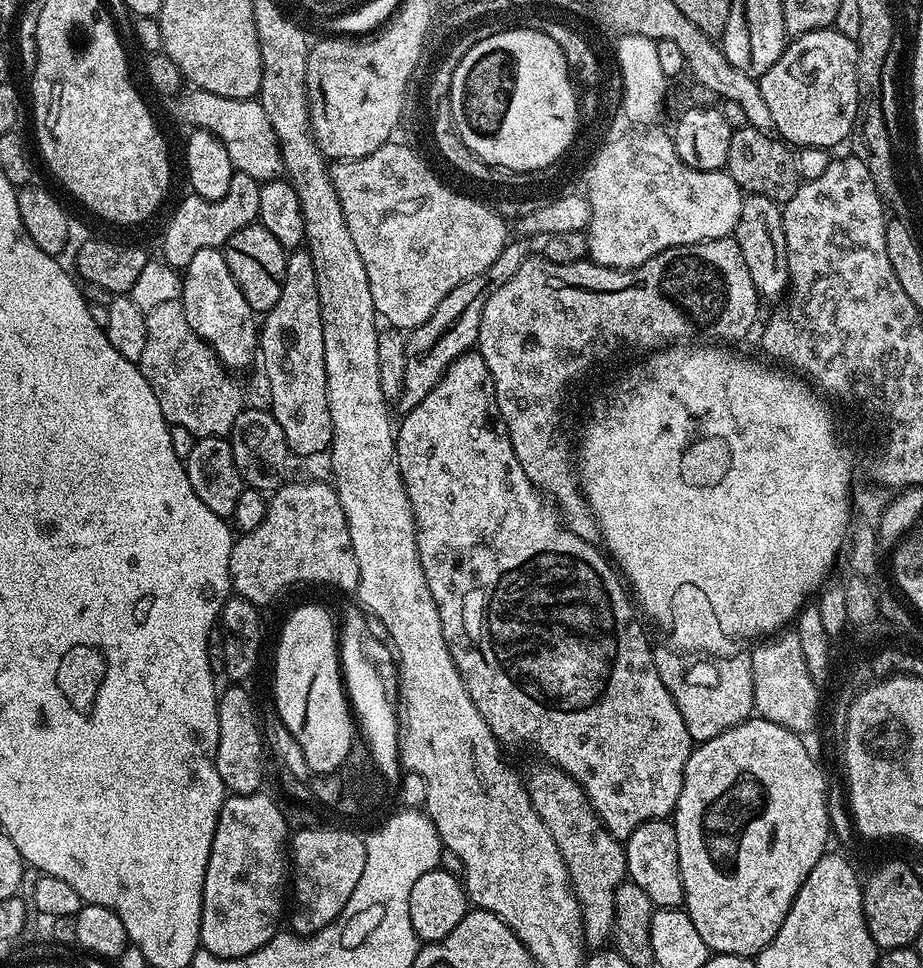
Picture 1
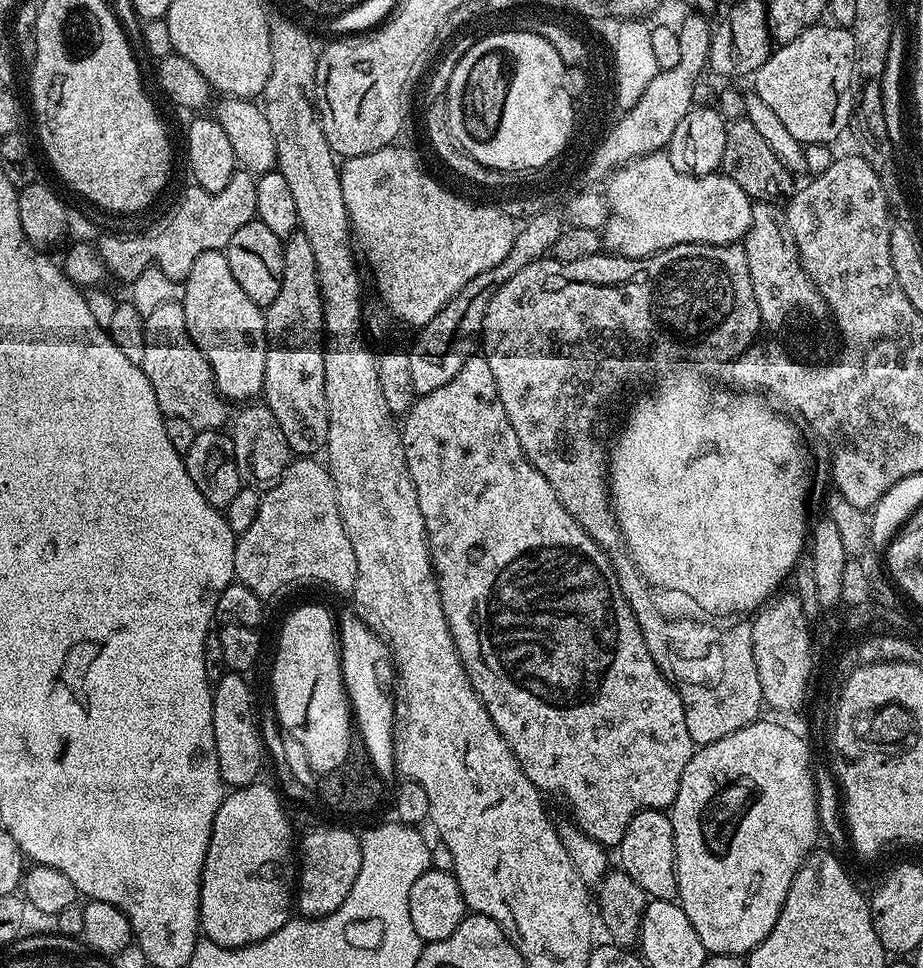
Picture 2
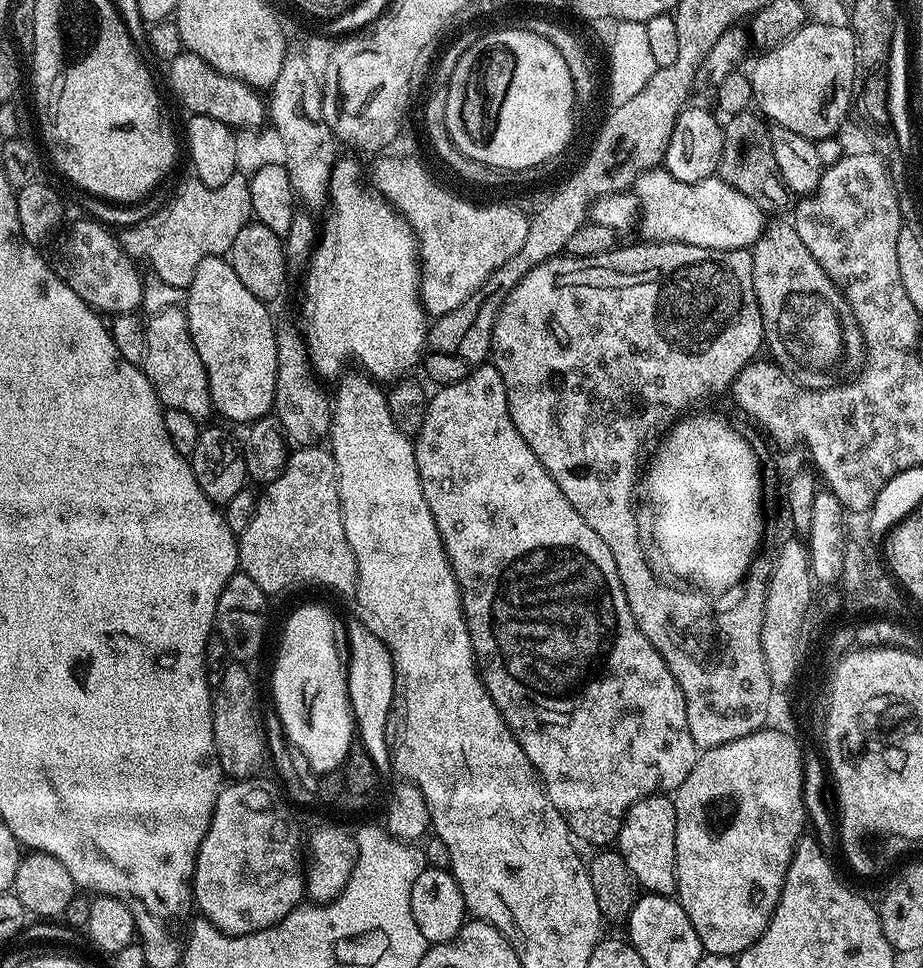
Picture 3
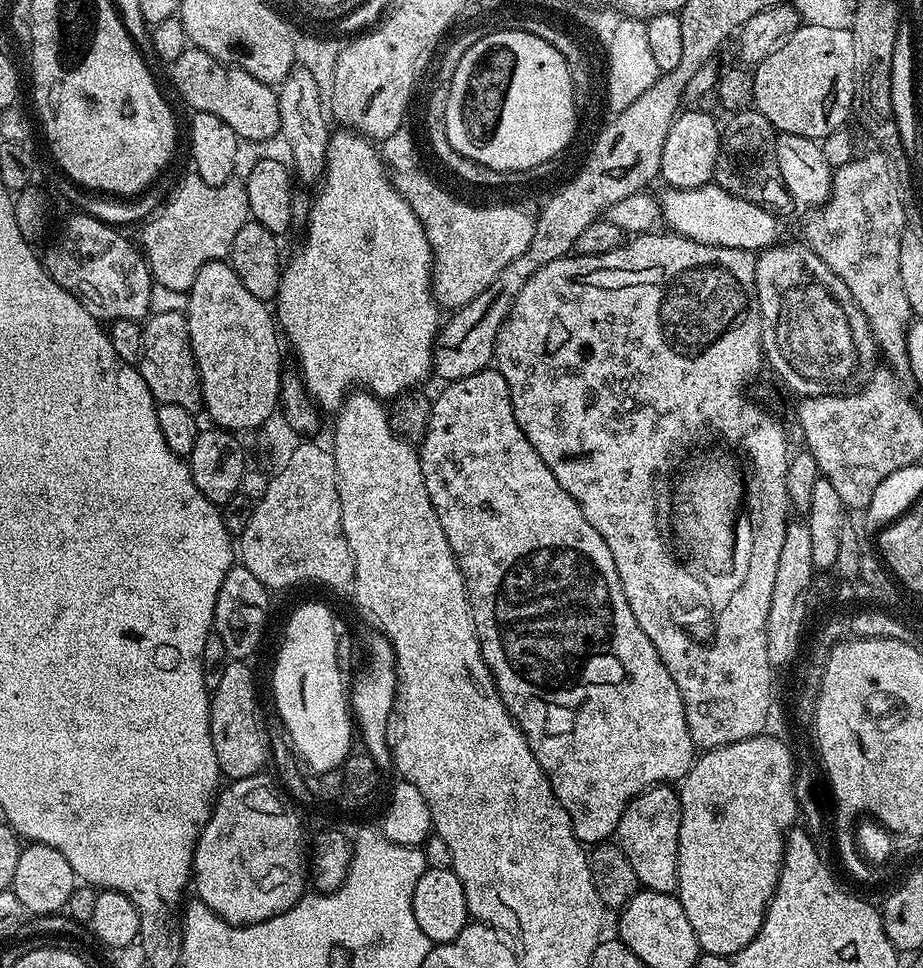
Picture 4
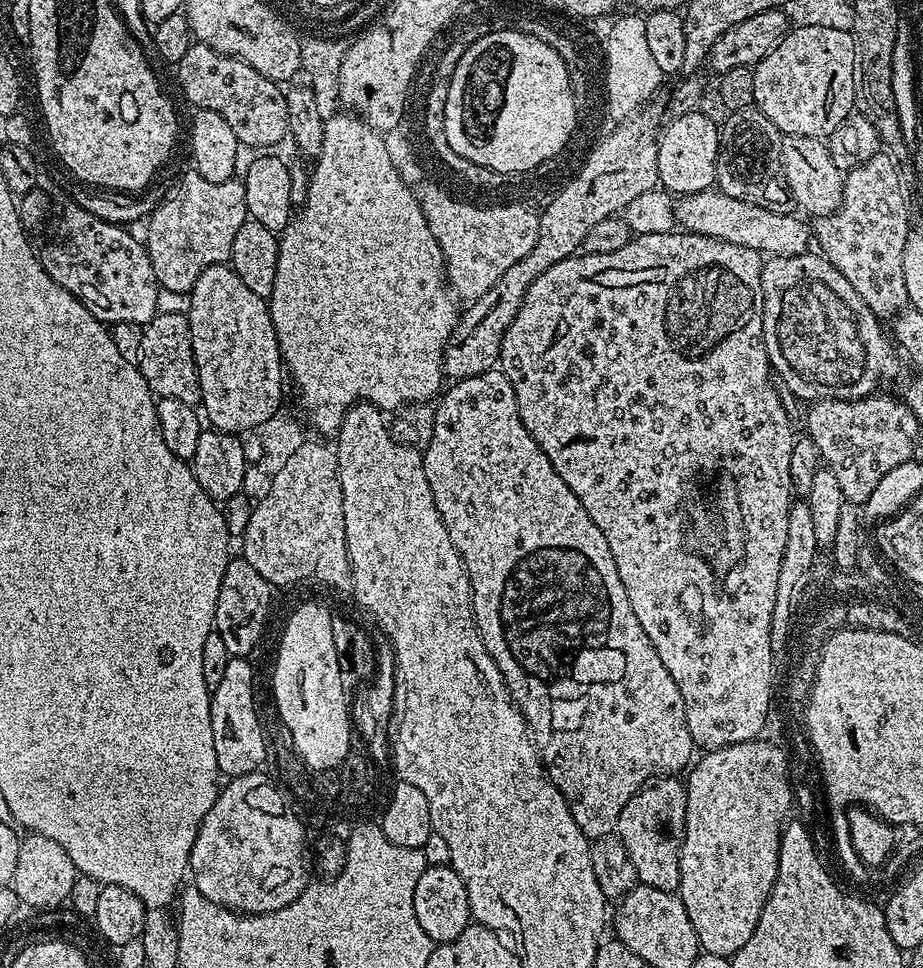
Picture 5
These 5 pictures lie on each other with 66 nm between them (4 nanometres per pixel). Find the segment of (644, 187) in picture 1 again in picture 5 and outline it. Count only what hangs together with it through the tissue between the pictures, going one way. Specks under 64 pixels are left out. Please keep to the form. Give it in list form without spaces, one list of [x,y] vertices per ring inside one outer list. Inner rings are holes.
[[[719,190],[685,196],[675,205],[674,211],[681,229],[695,232],[697,236],[712,236],[722,242],[752,248],[761,254],[796,256],[810,248],[809,225],[807,228],[798,217],[762,210],[762,206],[750,206],[750,202],[738,202],[738,198],[725,196]]]

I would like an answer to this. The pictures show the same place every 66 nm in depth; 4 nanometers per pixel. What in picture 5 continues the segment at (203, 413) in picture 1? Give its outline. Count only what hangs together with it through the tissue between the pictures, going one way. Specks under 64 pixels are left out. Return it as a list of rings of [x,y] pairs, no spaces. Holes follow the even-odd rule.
[[[157,312],[147,324],[142,334],[142,350],[138,365],[142,378],[146,378],[152,395],[165,400],[178,398],[193,406],[200,404],[200,383],[194,362],[194,350],[190,338],[188,317],[182,313]]]

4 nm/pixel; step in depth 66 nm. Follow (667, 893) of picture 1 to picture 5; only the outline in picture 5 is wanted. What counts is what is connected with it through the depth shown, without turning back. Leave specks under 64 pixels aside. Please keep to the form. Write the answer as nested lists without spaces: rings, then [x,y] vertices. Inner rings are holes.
[[[675,775],[662,776],[646,784],[622,806],[622,814],[616,823],[615,835],[619,836],[622,846],[626,846],[630,854],[630,862],[634,862],[636,879],[640,884],[650,886],[654,890],[666,890],[679,893],[680,891],[680,851],[684,841],[686,826],[686,794],[688,789],[683,779]]]

